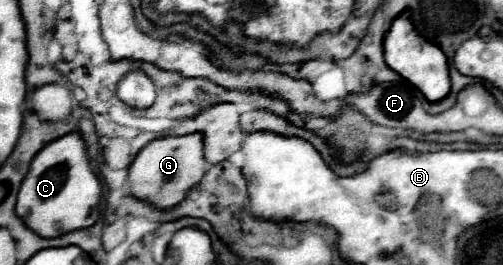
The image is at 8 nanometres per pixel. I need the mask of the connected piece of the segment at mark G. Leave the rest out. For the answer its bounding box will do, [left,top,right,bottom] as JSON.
[129,132,209,208]

